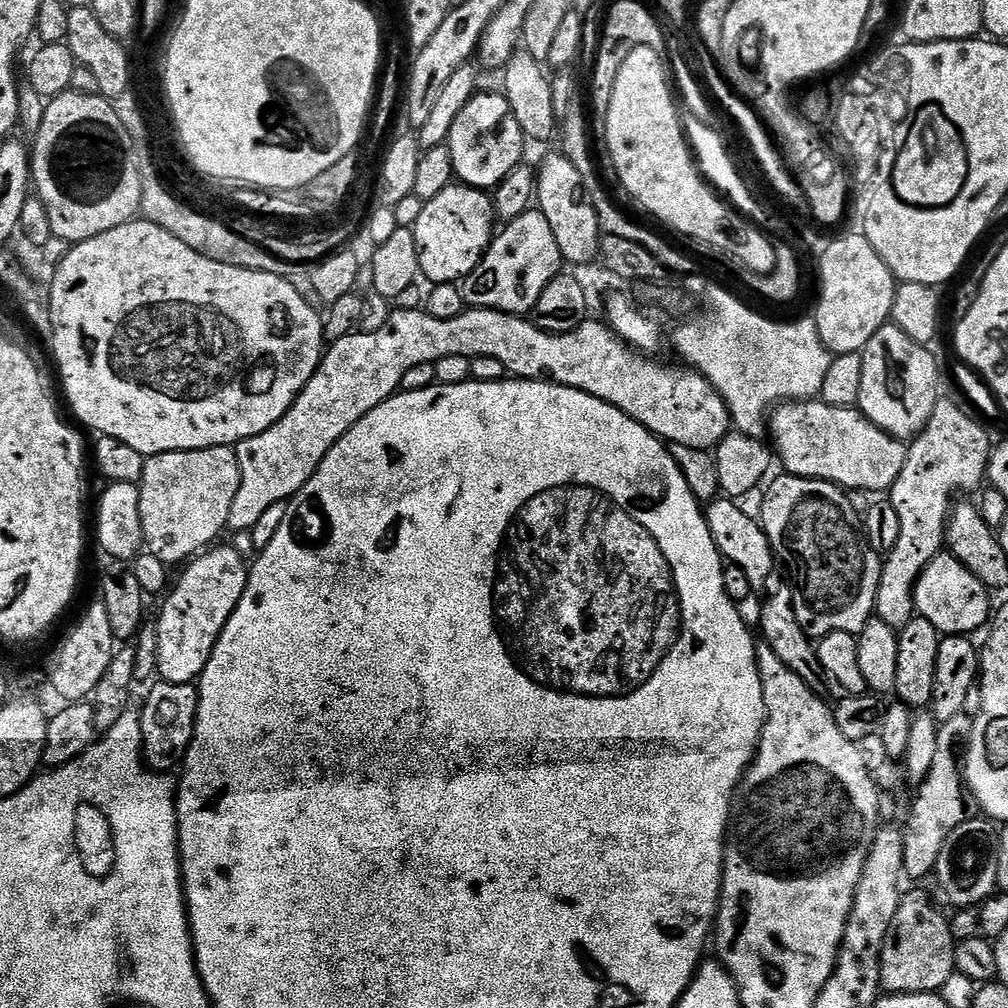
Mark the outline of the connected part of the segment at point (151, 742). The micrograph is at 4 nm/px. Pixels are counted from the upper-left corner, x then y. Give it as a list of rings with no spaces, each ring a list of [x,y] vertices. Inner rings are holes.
[[[160,680],[148,692],[144,708],[139,709],[140,729],[144,743],[143,757],[147,767],[165,774],[179,765],[188,751],[192,735],[196,729],[196,715],[200,705],[200,693],[195,683],[166,682]]]

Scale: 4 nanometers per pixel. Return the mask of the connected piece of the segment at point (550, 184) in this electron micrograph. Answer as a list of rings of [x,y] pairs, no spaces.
[[[563,154],[546,157],[535,173],[534,200],[539,212],[546,214],[546,222],[550,222],[550,230],[554,230],[561,257],[567,263],[569,260],[569,265],[586,264],[597,259],[602,235],[600,215],[588,199],[582,174],[578,174],[574,162],[570,162]]]

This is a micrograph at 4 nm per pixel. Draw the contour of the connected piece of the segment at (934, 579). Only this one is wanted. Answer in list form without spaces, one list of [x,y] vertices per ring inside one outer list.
[[[944,550],[935,556],[922,570],[916,580],[916,611],[930,626],[934,626],[944,636],[962,636],[973,634],[980,627],[983,629],[989,623],[994,612],[994,603],[990,597],[990,590],[958,558],[954,558],[951,552]]]

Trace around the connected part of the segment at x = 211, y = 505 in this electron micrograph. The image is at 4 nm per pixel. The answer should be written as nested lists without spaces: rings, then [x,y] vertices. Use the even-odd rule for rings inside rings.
[[[232,446],[147,457],[138,485],[147,551],[156,555],[163,564],[173,566],[179,560],[187,561],[207,549],[215,541],[212,539],[220,531],[225,531],[239,485],[240,467],[236,449]]]

